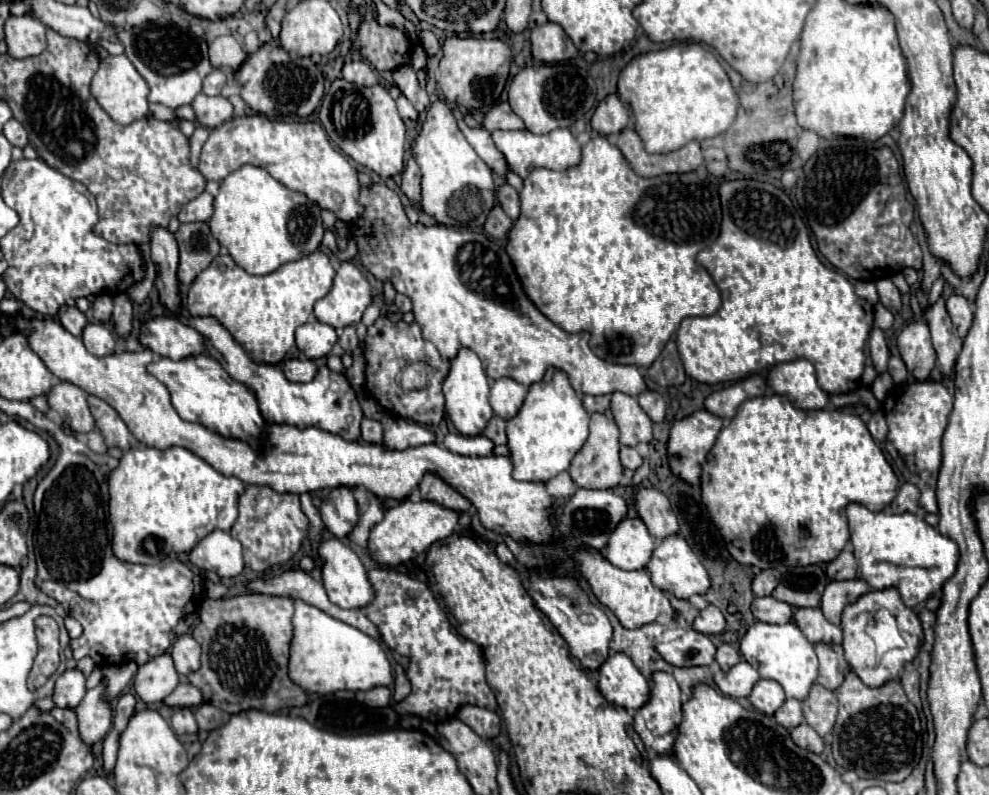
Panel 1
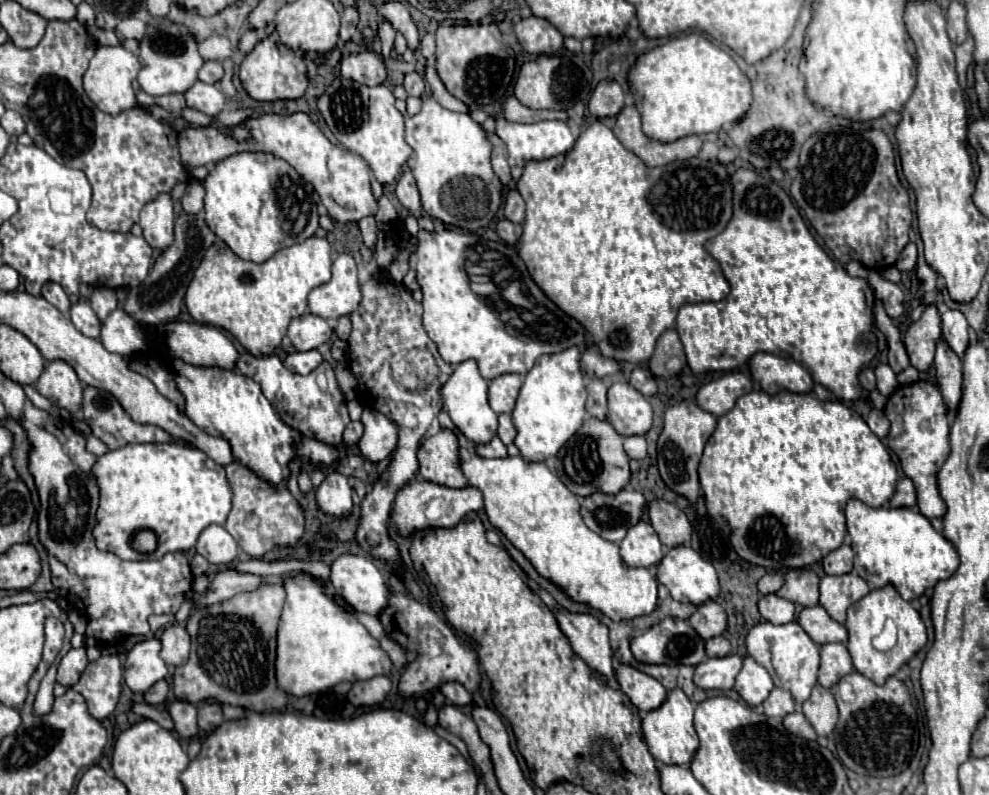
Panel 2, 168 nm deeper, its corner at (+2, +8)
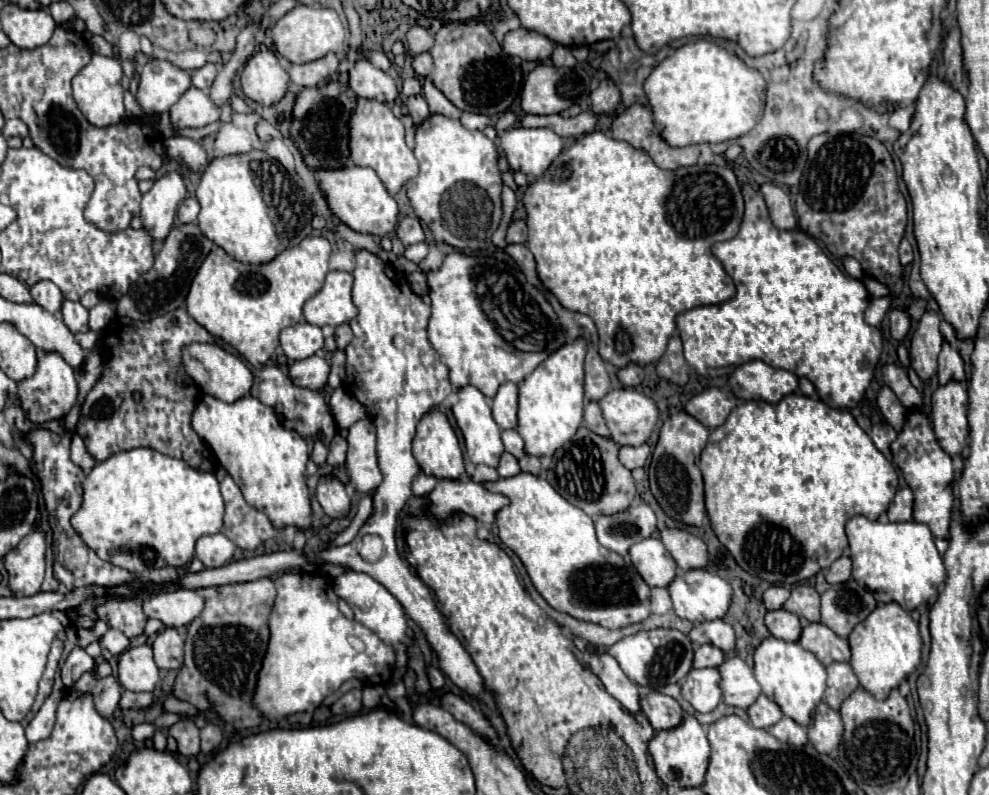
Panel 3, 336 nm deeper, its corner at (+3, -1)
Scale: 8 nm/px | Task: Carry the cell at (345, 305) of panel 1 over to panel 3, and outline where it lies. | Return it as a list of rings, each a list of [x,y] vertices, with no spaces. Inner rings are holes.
[[[338,270],[328,272],[324,288],[304,304],[306,322],[310,322],[314,326],[340,326],[340,324],[356,318],[358,308],[352,302],[352,284],[354,284],[354,276],[350,272],[338,272]]]

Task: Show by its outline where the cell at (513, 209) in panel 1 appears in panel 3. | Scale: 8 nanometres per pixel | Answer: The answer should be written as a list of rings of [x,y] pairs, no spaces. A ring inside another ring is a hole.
[[[516,218],[510,226],[508,226],[508,234],[506,234],[506,242],[512,244],[512,242],[520,242],[524,244],[526,242],[526,236],[528,236],[528,226],[522,218]]]

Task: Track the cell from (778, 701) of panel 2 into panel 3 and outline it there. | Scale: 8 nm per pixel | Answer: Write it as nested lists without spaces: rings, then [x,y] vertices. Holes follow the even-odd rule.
[[[762,694],[762,696],[748,708],[748,716],[750,716],[752,726],[756,726],[756,728],[770,728],[770,726],[776,724],[784,714],[782,714],[780,706],[778,706],[774,700],[770,700],[770,698],[766,698],[766,696]]]

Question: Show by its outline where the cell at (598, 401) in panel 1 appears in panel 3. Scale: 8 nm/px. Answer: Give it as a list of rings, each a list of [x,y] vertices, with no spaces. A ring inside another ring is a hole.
[[[590,400],[586,406],[584,406],[584,426],[600,436],[610,436],[606,424],[604,424],[604,416],[600,412],[600,406],[598,402]]]

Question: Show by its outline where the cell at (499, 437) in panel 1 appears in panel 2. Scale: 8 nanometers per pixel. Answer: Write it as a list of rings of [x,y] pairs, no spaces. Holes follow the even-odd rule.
[[[499,415],[499,431],[497,431],[497,435],[499,435],[499,439],[501,439],[505,445],[513,443],[517,431],[515,431],[515,425],[513,425],[513,421],[511,421],[511,415]]]

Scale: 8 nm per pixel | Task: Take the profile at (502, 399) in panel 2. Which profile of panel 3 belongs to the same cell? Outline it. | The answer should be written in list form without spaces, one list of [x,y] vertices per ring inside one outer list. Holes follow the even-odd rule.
[[[506,382],[498,388],[498,394],[492,400],[492,416],[502,430],[516,428],[516,410],[518,410],[518,386],[514,382]]]

